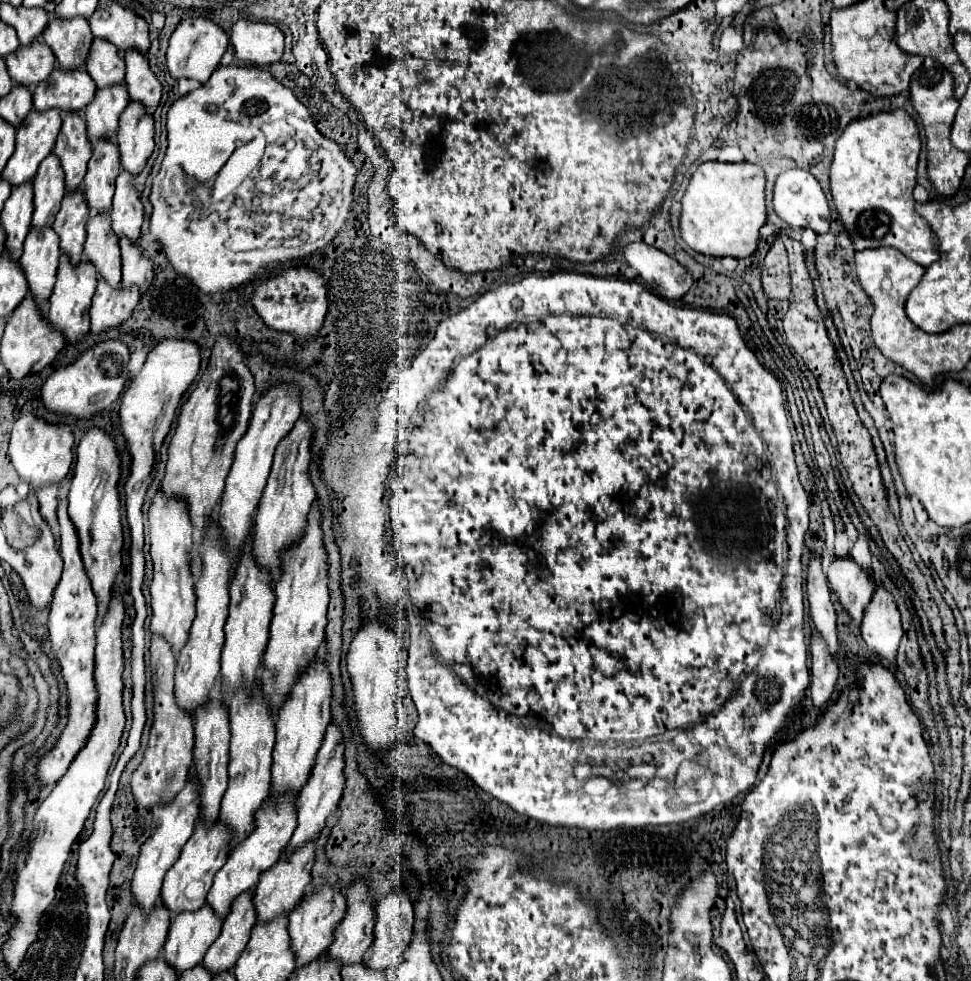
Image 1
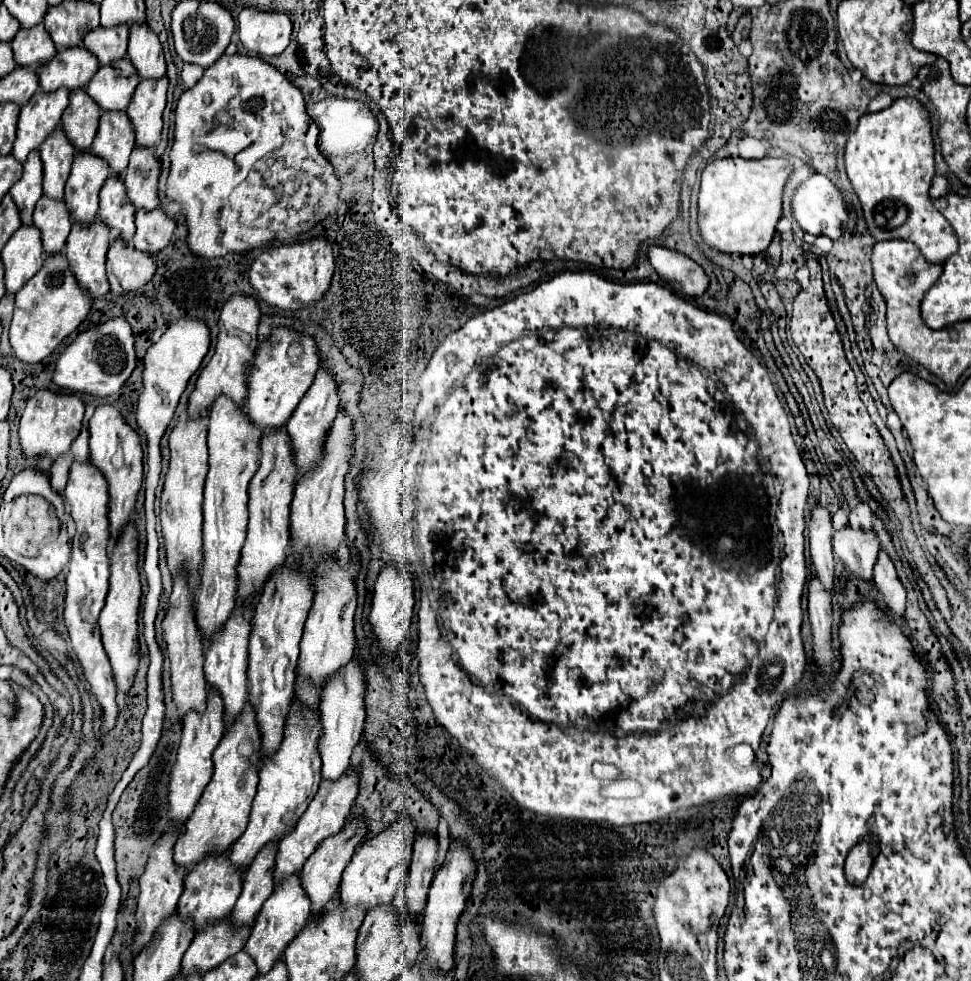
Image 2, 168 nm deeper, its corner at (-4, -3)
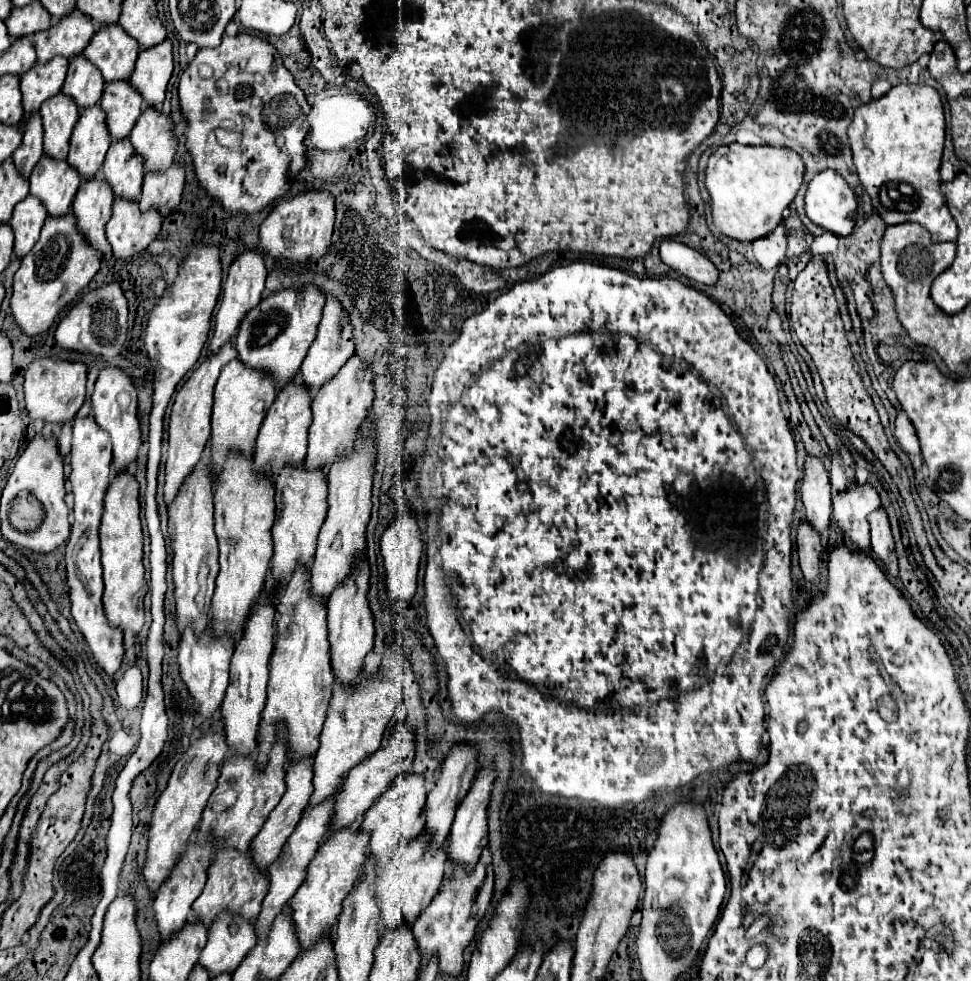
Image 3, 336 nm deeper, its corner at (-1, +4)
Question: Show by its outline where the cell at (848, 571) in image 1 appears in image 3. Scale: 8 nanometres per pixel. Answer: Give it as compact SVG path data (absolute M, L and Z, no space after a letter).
M854 485L832 499L834 521L842 535L848 537L860 551L870 549L868 515L880 507L880 497L870 485Z

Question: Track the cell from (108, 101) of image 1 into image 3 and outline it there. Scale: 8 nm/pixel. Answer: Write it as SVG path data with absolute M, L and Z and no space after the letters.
M110 25L110 29L100 29L86 49L86 59L98 67L104 83L128 81L140 49L134 39L130 39L120 25Z

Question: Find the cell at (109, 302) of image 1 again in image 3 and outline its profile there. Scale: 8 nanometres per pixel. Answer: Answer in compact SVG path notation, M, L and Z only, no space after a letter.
M114 201L112 219L106 225L106 237L112 245L116 259L130 259L142 253L160 233L158 213L140 213L138 203Z

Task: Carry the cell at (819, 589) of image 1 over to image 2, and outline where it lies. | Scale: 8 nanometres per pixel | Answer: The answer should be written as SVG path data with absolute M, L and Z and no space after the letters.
M817 504L811 510L809 520L809 544L811 544L811 562L817 578L833 592L833 544L831 544L831 514L827 508Z

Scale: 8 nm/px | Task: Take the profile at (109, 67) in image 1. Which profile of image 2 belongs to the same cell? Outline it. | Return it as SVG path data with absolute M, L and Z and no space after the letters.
M119 24L117 28L97 26L95 30L85 34L83 46L99 58L99 64L109 64L113 60L125 58L127 36L129 36L129 28L125 28L125 24Z

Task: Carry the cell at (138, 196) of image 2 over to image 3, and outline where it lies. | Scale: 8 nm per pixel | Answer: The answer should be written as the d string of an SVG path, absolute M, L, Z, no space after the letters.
M144 109L130 133L134 153L144 159L144 173L164 173L174 161L176 141L170 121L156 109Z

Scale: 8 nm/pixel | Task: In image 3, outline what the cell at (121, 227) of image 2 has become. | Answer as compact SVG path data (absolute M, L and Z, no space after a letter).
M114 141L106 153L106 161L102 165L104 181L110 185L114 197L140 201L142 187L142 161L134 157L134 149L130 149L130 141Z

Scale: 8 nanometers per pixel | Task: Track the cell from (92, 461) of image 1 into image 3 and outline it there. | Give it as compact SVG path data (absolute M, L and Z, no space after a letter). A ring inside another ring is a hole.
M110 367L110 369L104 369L96 381L96 387L94 387L94 393L92 393L92 407L94 407L94 421L98 423L100 429L104 429L106 433L110 433L112 437L112 445L114 445L114 469L116 473L124 473L128 471L128 467L132 463L136 463L138 459L138 449L140 449L140 425L138 425L138 417L136 417L136 389L130 381L130 377L116 369L116 367ZM120 393L128 393L130 395L130 405L126 407L126 411L122 411L120 403L118 403L118 397Z

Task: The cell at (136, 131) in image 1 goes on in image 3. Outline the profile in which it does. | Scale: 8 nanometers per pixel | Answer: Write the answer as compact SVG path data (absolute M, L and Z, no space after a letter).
M166 39L164 45L140 51L136 69L130 75L130 85L142 95L146 107L160 109L166 97L166 85L172 77L172 45Z

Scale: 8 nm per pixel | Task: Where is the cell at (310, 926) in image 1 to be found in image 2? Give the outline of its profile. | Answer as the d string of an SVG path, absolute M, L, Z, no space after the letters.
M349 816L345 826L341 828L341 832L329 836L329 840L323 840L317 846L317 852L313 852L313 856L309 856L309 860L305 862L305 868L301 868L301 882L303 882L303 888L307 890L307 894L313 902L313 908L311 908L313 914L319 914L321 910L325 910L325 904L337 894L341 874L343 874L345 866L349 864L355 848L363 840L365 832L367 832L367 826L365 826L363 816Z

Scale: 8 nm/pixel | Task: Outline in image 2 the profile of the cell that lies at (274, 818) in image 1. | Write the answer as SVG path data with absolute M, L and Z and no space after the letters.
M297 698L291 702L291 708L293 710L289 710L289 716L285 718L283 740L279 748L263 760L267 764L263 764L259 772L259 788L253 800L247 830L231 848L231 860L243 868L253 862L257 852L267 842L283 838L295 828L297 820L307 810L321 784L321 758L317 756L317 740L321 740L321 712L305 708Z

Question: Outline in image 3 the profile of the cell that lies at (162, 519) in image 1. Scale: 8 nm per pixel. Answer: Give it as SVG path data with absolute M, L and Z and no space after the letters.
M234 343L224 345L220 353L210 355L208 361L204 361L190 379L182 385L182 389L174 397L172 413L170 413L170 425L168 425L168 459L166 459L166 485L164 485L164 503L166 507L172 505L174 497L180 493L184 481L194 473L202 451L210 437L210 411L212 411L212 391L216 385L216 379L226 363L234 359Z

